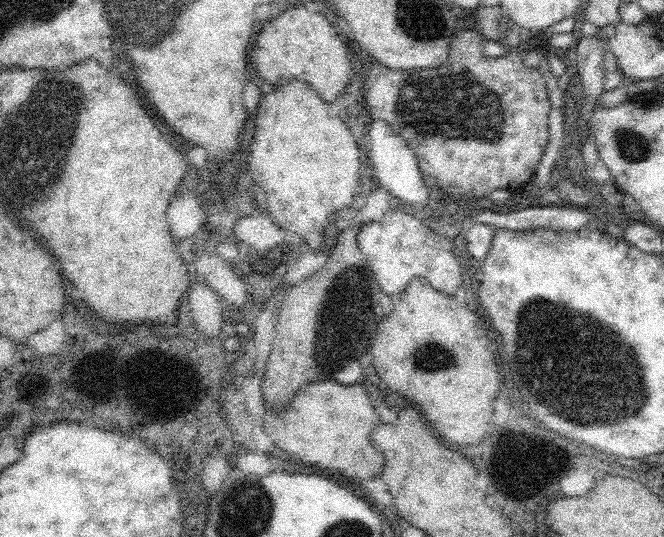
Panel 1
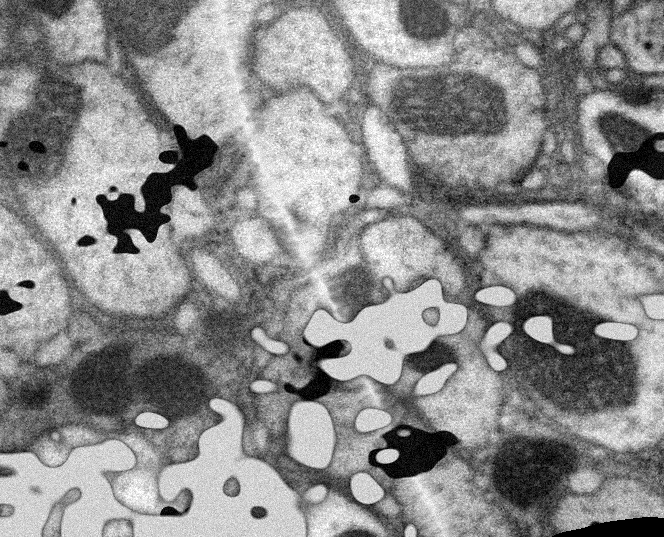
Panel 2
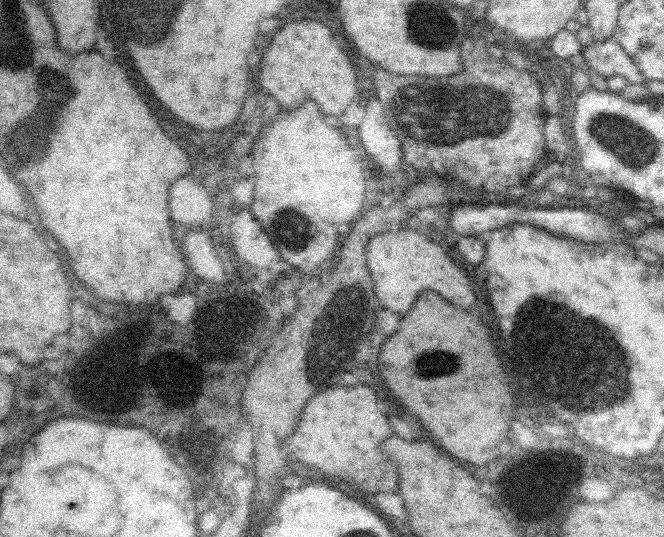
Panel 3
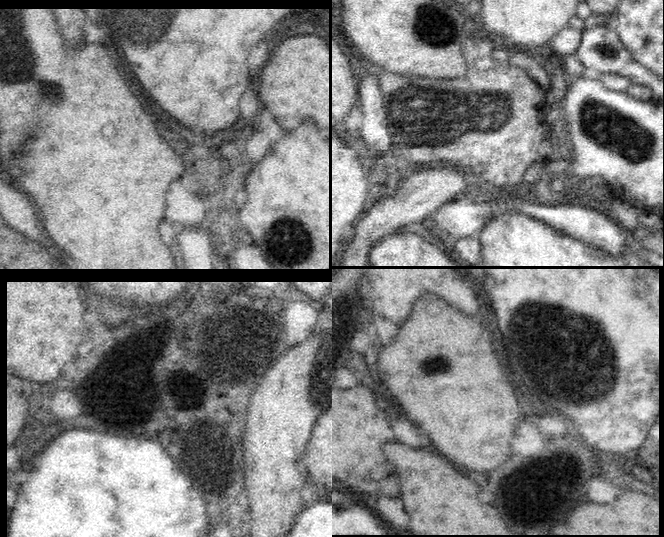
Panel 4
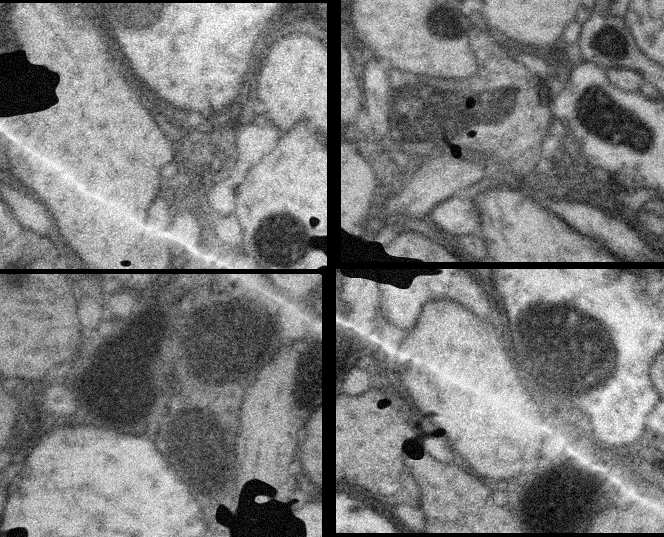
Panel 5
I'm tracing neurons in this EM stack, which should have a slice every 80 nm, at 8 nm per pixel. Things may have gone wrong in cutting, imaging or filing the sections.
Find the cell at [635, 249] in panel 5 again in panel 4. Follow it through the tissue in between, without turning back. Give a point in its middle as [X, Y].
[581, 223]

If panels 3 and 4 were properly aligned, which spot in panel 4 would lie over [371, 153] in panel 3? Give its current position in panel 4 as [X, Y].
[370, 150]

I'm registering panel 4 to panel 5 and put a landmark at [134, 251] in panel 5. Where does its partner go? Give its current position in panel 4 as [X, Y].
[131, 254]

